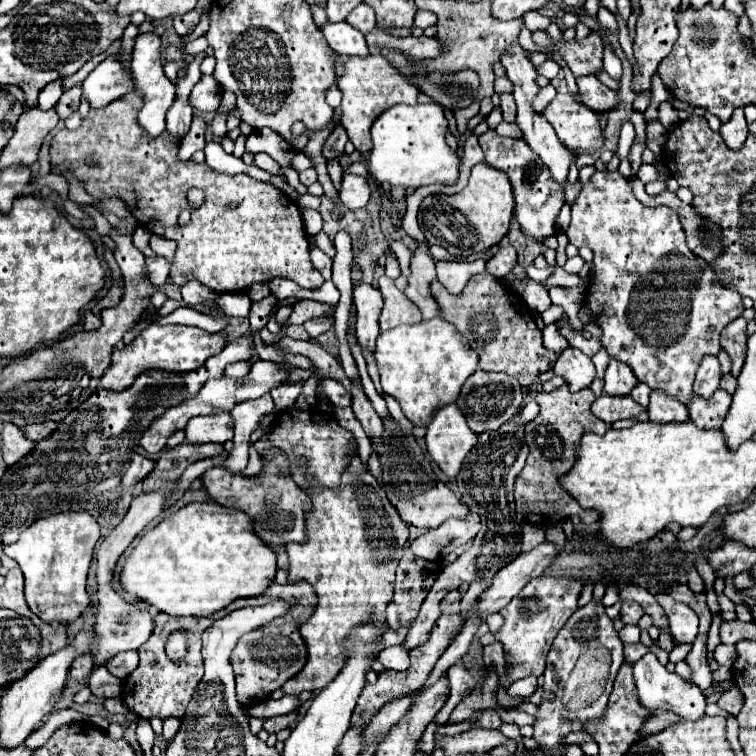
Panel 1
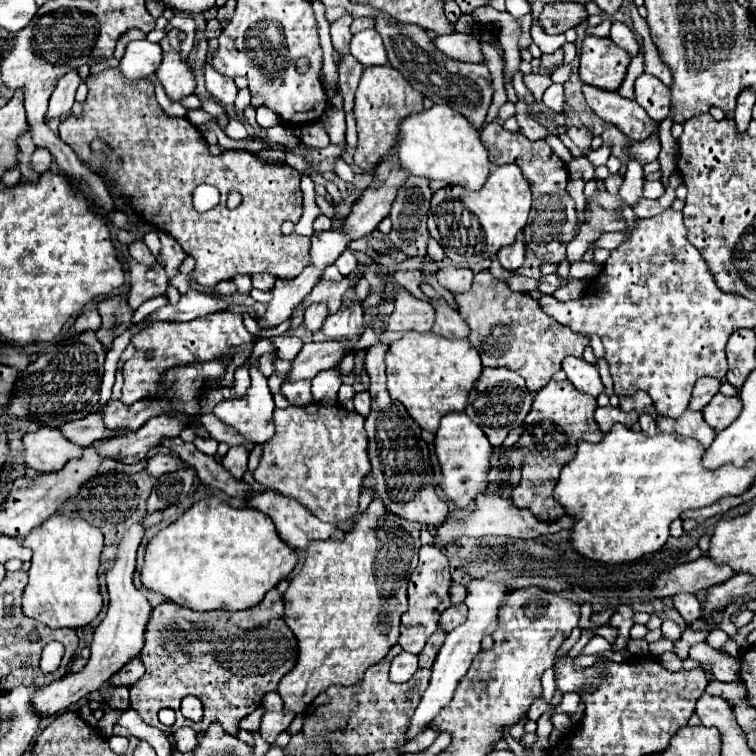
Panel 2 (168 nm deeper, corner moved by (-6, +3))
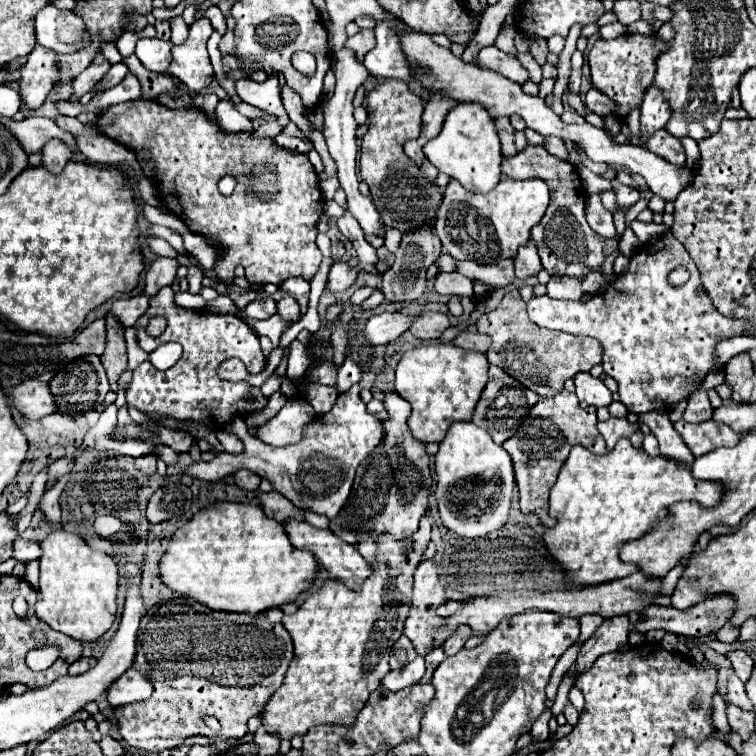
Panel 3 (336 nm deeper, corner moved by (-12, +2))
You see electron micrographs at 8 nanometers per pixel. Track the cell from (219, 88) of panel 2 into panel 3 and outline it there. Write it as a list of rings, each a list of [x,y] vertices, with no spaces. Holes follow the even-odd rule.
[[[270,75],[264,83],[254,83],[254,81],[248,81],[248,79],[238,79],[234,83],[236,83],[234,85],[236,93],[242,101],[276,115],[276,119],[282,125],[290,123],[289,116],[282,107],[278,79],[274,75]]]

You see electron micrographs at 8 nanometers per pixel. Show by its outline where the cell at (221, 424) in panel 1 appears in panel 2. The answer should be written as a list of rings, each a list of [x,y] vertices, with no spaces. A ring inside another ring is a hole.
[[[257,361],[250,366],[252,386],[248,388],[248,396],[240,400],[222,400],[214,406],[214,414],[242,436],[262,444],[274,436],[274,402],[266,386],[266,376],[257,369]]]

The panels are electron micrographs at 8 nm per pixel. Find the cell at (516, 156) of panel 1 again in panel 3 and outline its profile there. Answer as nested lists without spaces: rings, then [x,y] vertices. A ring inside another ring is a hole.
[[[526,145],[516,155],[502,159],[502,173],[512,179],[540,177],[548,183],[550,205],[542,221],[532,229],[532,239],[538,247],[542,267],[552,275],[574,275],[574,277],[584,277],[586,269],[600,271],[600,265],[604,261],[604,255],[602,255],[604,237],[592,231],[590,225],[586,223],[586,217],[584,217],[586,191],[582,189],[582,181],[574,165],[550,155],[544,147]],[[578,189],[580,189],[580,195],[578,195]]]

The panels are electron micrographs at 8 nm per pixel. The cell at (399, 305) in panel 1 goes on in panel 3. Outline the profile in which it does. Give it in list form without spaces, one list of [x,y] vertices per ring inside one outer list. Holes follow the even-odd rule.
[[[424,311],[414,317],[410,333],[418,339],[438,339],[444,329],[450,327],[450,321],[444,313],[438,311]]]

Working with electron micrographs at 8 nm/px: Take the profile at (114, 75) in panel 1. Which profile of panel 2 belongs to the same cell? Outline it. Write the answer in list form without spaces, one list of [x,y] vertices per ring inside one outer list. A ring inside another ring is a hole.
[[[132,40],[126,44],[126,54],[120,60],[120,72],[126,80],[140,80],[158,70],[162,62],[160,44],[152,44],[148,40]]]

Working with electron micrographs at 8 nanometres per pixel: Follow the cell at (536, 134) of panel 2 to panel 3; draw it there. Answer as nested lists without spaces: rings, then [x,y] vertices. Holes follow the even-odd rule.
[[[546,137],[544,139],[544,147],[546,147],[548,153],[552,153],[552,155],[556,155],[560,159],[566,159],[568,157],[568,151],[564,147],[564,141],[560,141],[558,137]]]

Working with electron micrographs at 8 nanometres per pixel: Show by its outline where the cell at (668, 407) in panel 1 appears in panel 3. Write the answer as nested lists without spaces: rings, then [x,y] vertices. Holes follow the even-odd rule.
[[[676,421],[674,429],[680,433],[684,443],[690,447],[690,451],[700,457],[712,449],[718,447],[732,447],[738,441],[738,433],[734,433],[728,425],[716,423],[716,421],[704,421],[704,423],[688,423],[688,421]]]

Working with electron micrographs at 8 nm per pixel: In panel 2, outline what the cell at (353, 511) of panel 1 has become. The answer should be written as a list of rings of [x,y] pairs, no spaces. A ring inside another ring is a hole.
[[[372,500],[356,526],[346,532],[344,542],[310,544],[304,568],[284,594],[284,618],[298,640],[296,666],[276,688],[286,712],[302,714],[328,686],[360,682],[364,672],[398,642],[400,616],[408,608],[408,576],[416,568],[422,546],[420,530],[422,524],[398,520],[382,508],[380,500]]]

